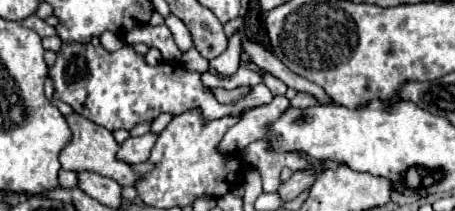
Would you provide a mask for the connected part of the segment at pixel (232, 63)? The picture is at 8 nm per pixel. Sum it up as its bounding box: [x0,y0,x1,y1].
[210,31,242,75]

